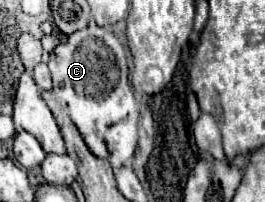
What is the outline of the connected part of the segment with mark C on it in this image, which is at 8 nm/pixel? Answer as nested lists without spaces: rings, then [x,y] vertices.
[[[95,24],[73,32],[67,42],[53,48],[49,70],[53,76],[53,94],[69,112],[87,148],[95,156],[109,160],[113,168],[127,164],[137,146],[139,102],[129,86],[125,50],[115,34]]]

